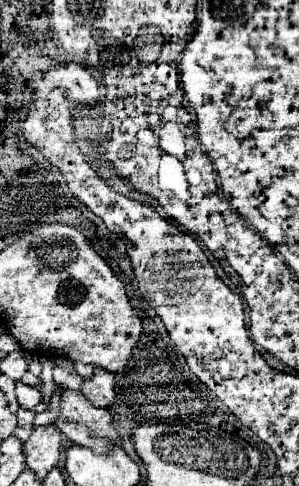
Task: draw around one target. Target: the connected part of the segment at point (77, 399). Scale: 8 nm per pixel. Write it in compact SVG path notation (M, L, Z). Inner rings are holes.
M65 389L61 393L59 415L55 427L73 443L89 447L97 453L107 453L109 447L119 445L113 417L107 409L91 405L81 391Z

